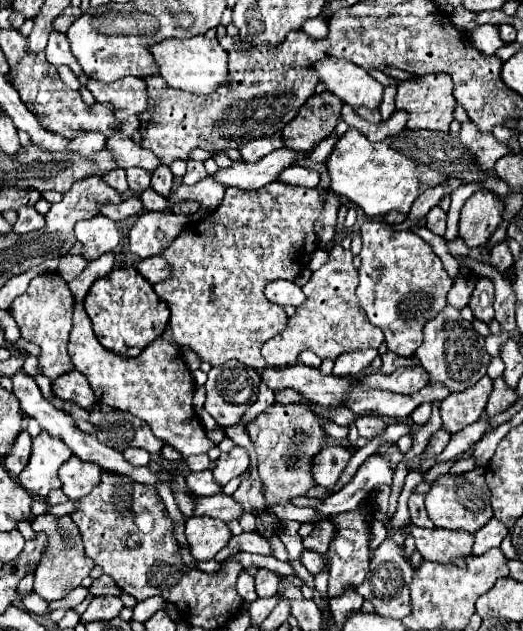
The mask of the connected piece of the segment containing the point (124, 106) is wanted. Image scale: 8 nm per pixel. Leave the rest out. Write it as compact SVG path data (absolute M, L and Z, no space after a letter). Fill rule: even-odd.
M125 77L113 83L99 83L91 79L87 87L97 101L113 103L117 119L123 121L131 115L143 113L147 107L147 89L141 81L141 77Z

